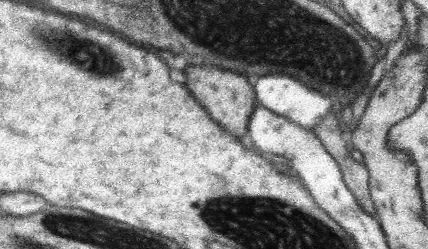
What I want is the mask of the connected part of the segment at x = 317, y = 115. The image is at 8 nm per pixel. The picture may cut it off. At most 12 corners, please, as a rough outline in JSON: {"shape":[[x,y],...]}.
{"shape":[[286,74],[253,85],[257,103],[311,130],[335,108]]}

